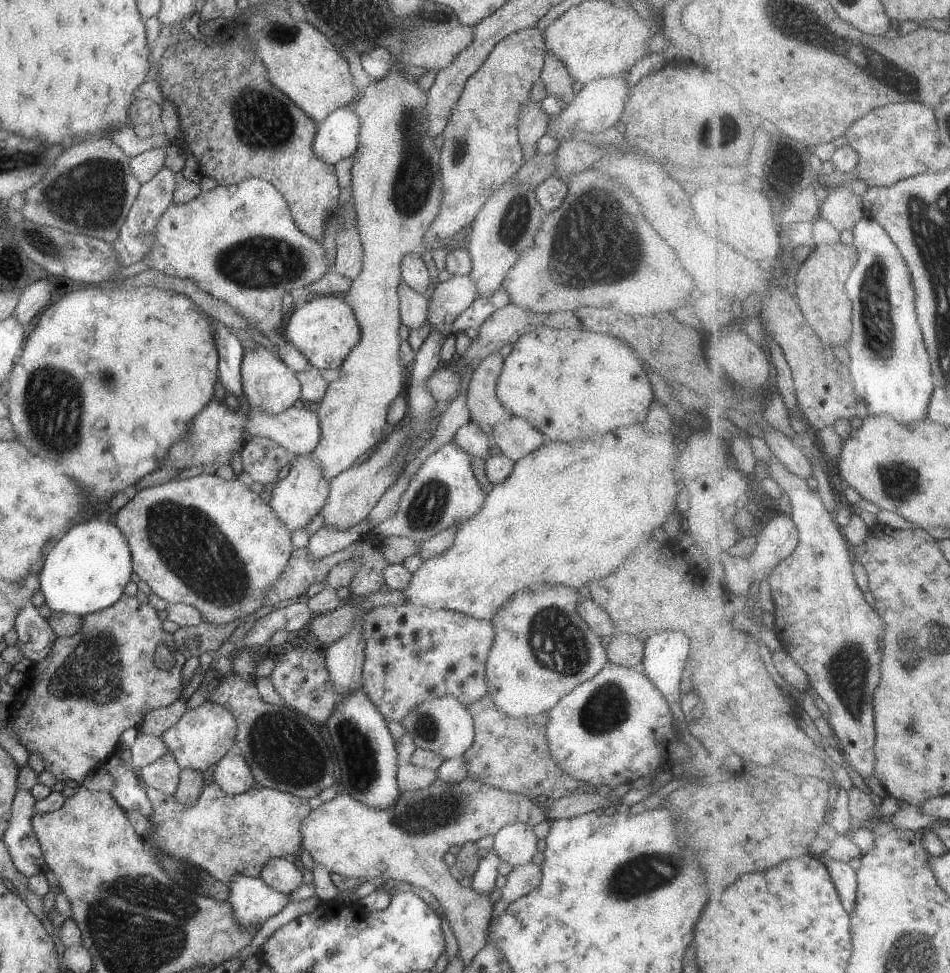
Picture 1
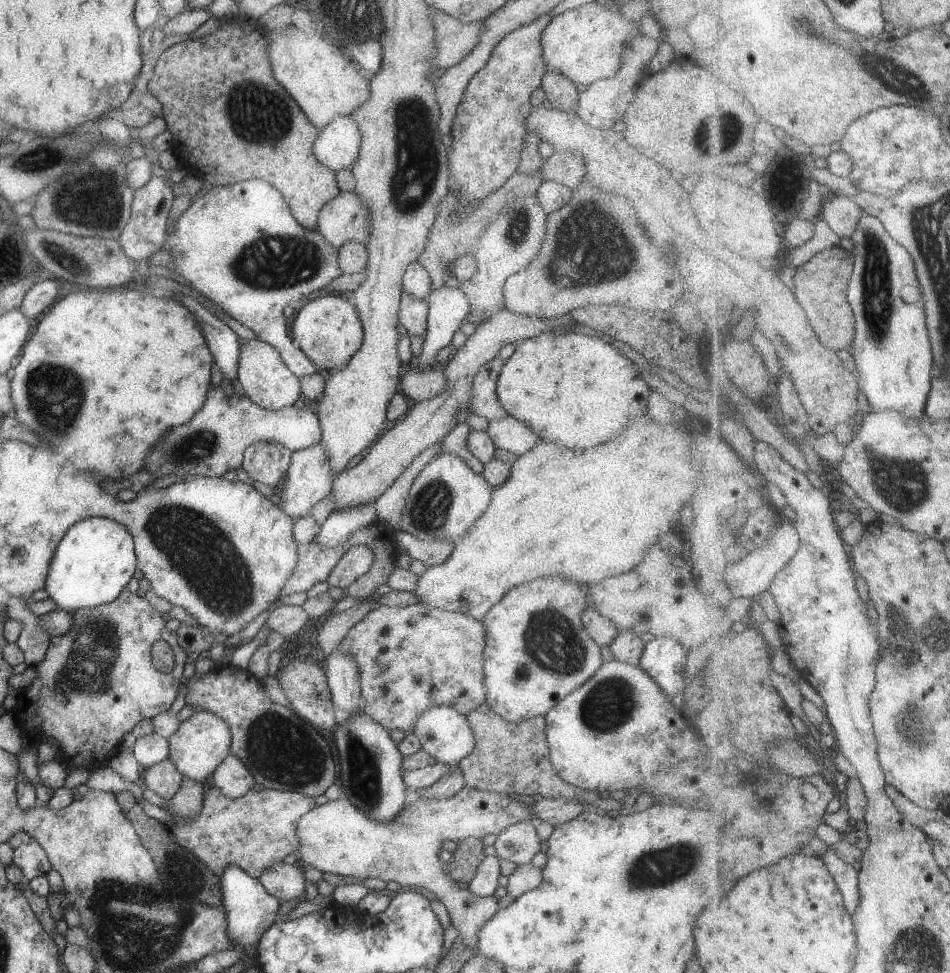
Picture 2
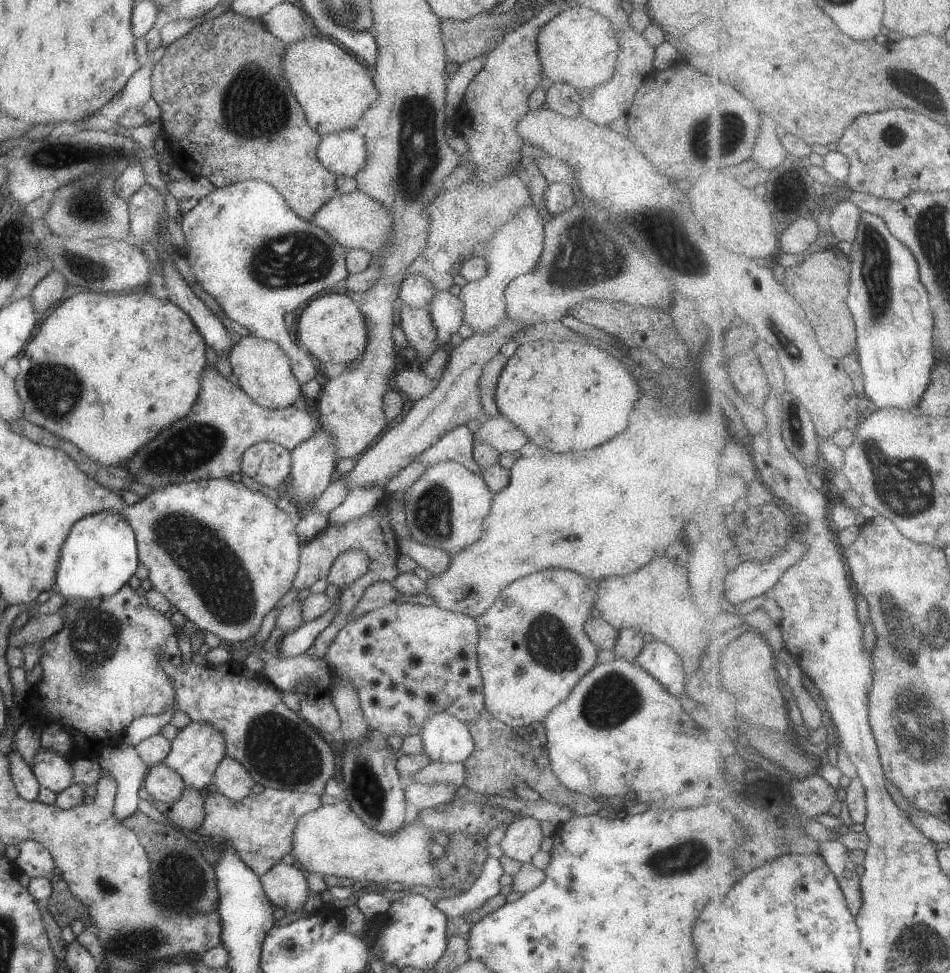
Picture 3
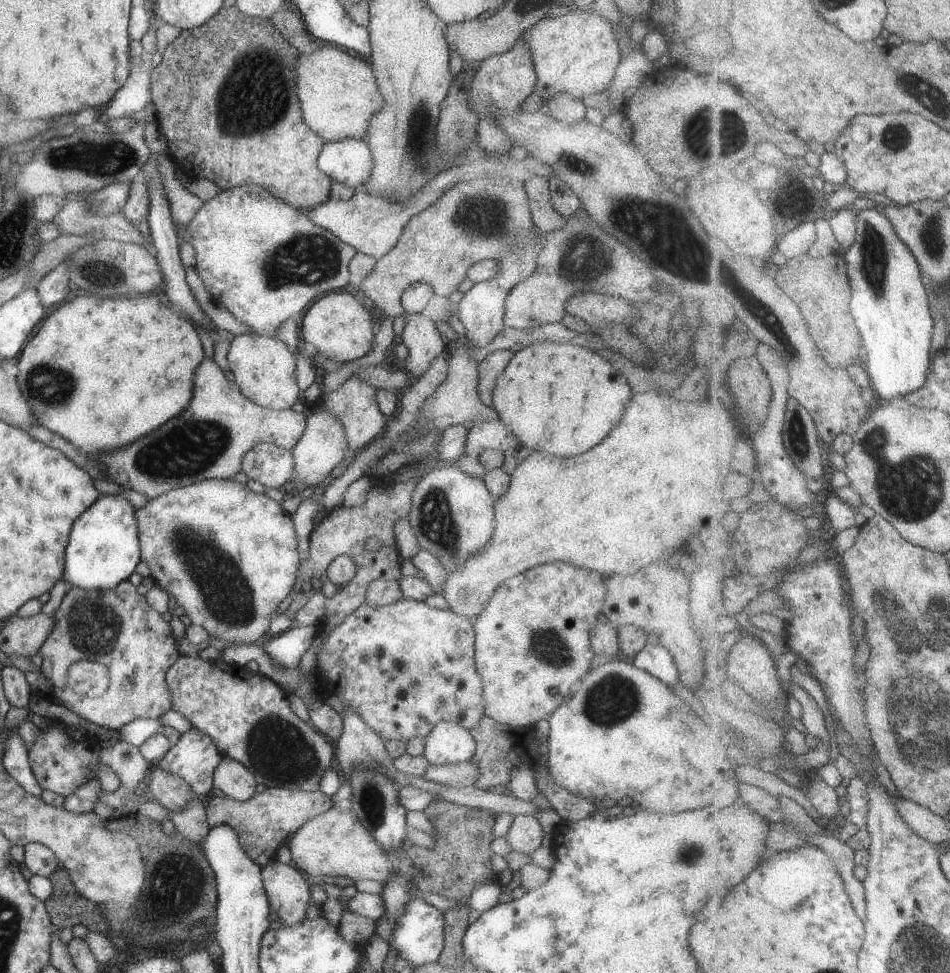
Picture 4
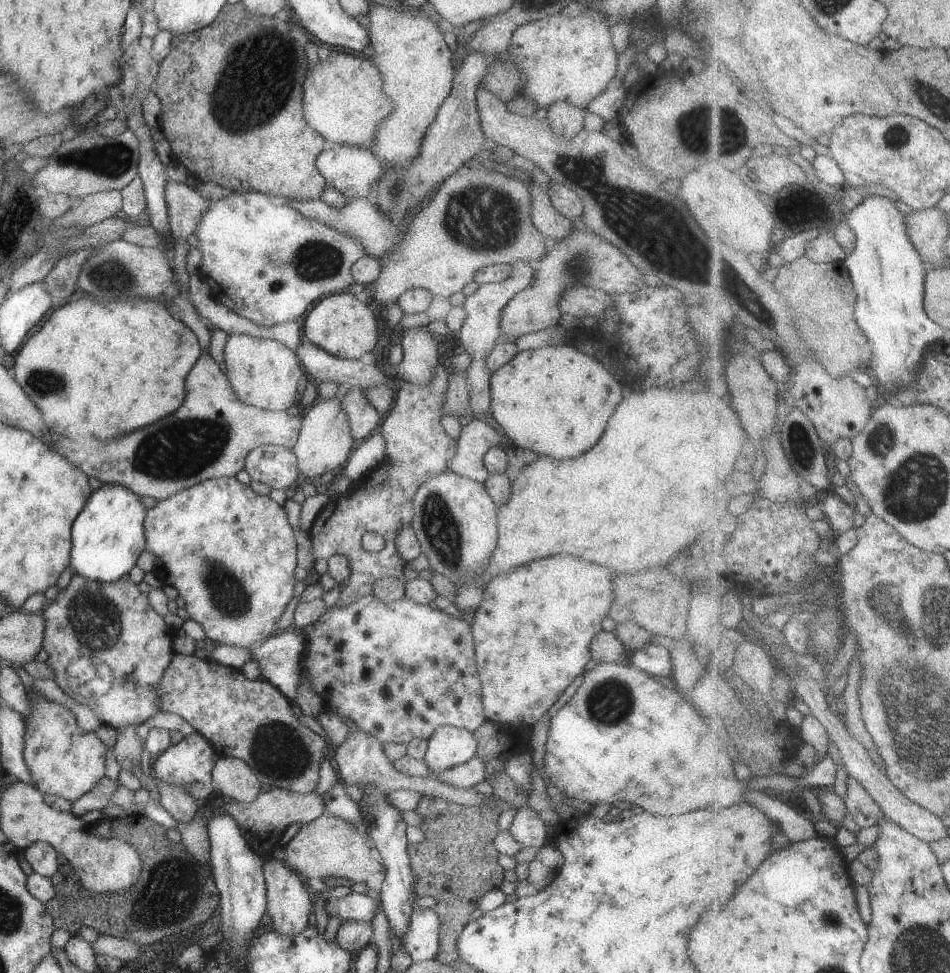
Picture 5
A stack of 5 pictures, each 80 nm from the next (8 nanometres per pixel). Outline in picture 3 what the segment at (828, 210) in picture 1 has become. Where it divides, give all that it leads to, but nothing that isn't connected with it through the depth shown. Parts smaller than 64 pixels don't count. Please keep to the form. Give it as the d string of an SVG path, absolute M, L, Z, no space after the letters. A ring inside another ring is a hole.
M849 198L840 200L830 210L829 224L832 233L841 242L855 242L862 214Z

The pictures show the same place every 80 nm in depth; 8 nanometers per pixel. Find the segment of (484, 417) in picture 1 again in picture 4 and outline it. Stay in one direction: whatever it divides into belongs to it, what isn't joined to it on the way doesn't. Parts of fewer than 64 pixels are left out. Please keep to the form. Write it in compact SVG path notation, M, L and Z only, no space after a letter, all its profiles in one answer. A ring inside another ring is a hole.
M496 348L478 364L478 396L481 403L487 408L493 408L491 402L495 378L505 368L511 356L512 352L509 349Z

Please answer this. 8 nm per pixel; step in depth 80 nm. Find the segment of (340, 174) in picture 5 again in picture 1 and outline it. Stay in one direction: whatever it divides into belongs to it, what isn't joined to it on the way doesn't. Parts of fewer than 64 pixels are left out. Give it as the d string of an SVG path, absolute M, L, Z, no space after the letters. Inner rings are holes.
M349 106L337 107L317 124L312 140L313 154L333 166L351 157L358 145L359 127L359 117Z

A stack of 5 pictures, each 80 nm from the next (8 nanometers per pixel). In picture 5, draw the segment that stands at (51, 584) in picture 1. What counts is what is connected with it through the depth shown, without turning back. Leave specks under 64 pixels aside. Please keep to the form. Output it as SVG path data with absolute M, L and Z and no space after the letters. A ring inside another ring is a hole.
M102 484L89 493L70 528L69 566L73 575L102 583L112 583L135 565L144 550L143 519L146 509L127 487Z

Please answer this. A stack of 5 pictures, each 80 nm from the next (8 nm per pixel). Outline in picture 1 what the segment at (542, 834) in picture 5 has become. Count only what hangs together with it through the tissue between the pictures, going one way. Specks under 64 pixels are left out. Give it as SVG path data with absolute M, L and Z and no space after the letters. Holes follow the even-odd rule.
M522 823L503 826L493 836L494 854L512 867L528 864L537 853L537 839L531 827Z

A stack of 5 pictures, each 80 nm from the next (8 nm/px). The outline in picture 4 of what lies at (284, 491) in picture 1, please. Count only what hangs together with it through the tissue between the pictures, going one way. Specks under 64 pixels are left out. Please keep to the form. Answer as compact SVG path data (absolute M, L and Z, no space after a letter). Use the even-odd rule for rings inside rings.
M315 410L307 417L301 438L290 450L293 460L292 482L299 481L307 487L321 485L333 468L348 455L346 449L345 436L339 420L331 416L327 410Z

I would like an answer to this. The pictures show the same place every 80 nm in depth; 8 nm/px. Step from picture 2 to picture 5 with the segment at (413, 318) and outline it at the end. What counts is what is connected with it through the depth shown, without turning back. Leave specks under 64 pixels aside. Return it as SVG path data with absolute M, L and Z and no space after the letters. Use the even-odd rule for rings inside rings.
M425 327L406 329L401 336L402 358L395 366L395 379L414 385L429 385L436 375L437 344Z

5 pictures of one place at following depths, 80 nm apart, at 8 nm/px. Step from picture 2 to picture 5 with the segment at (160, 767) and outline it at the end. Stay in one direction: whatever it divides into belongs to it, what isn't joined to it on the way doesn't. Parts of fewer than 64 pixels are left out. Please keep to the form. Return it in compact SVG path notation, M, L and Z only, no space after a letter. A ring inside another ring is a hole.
M156 782L159 804L174 818L177 823L189 822L197 812L194 798L186 793L180 785Z

